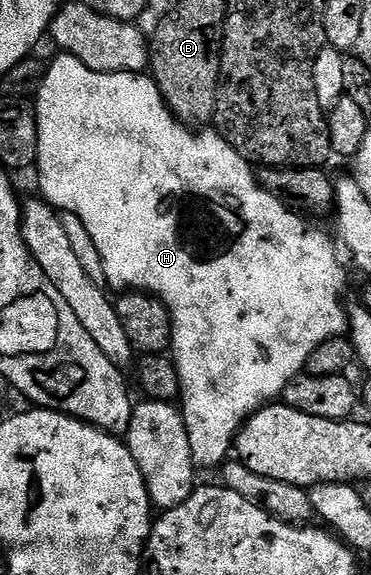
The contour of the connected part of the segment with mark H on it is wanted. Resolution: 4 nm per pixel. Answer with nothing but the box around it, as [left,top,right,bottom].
[33,53,347,468]

